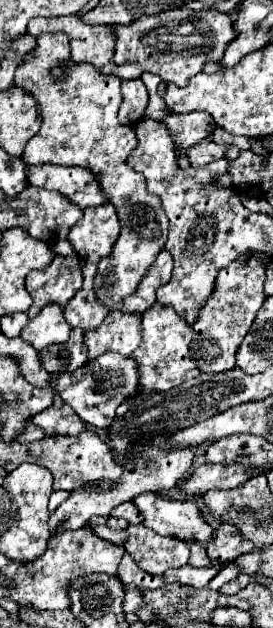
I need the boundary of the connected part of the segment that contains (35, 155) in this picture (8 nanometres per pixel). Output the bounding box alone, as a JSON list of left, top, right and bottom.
[16,33,168,311]

